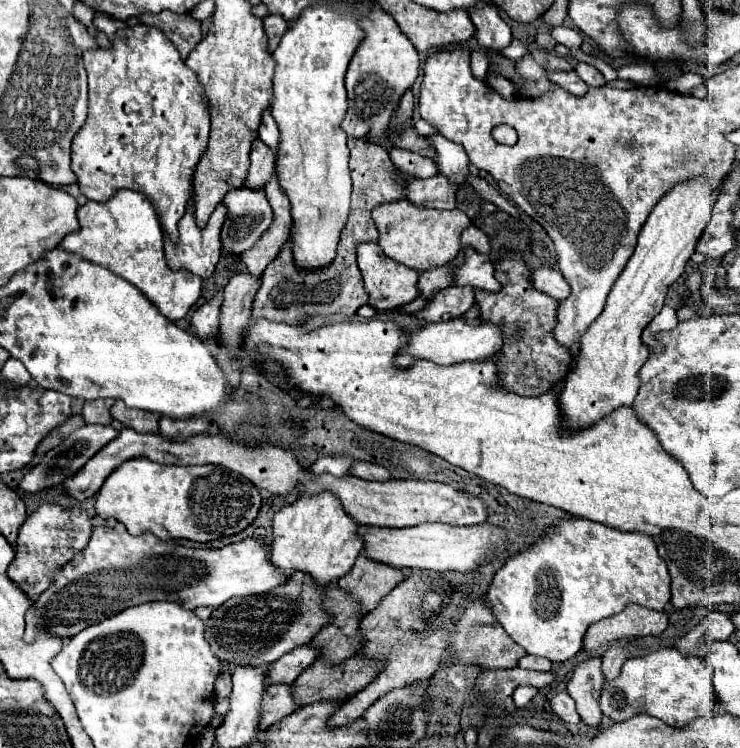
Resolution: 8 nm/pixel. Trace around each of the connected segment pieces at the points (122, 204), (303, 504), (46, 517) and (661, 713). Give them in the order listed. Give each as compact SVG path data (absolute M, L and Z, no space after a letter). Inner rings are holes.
M118 190L104 204L86 202L78 208L80 230L62 240L62 248L100 264L132 282L172 322L186 318L202 294L202 278L186 270L172 272L164 258L164 240L152 202L134 190Z
M322 492L318 496L300 496L294 504L288 504L280 512L274 514L272 520L272 550L270 562L274 562L280 570L300 570L310 574L318 588L332 586L350 566L354 566L356 556L362 552L362 538L356 534L358 524L344 512L340 500L332 492Z
M44 504L36 512L28 516L24 526L20 528L18 534L18 544L16 544L16 558L12 560L8 568L10 580L28 596L28 598L38 598L48 586L52 572L62 568L72 560L76 552L82 550L82 546L88 544L92 532L92 524L88 520L88 514L82 510L64 510L56 504Z
M660 648L648 656L624 662L620 676L606 684L600 696L602 714L614 722L622 722L634 714L650 714L670 726L684 726L700 716L710 716L716 708L710 664L698 656L682 656L676 648Z

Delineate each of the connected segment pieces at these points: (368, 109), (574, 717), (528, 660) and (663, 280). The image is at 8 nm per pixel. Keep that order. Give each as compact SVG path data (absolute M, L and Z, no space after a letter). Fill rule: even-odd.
M378 4L372 6L372 10L366 18L362 18L362 30L364 30L366 38L362 38L362 46L358 46L358 50L354 52L354 58L350 60L350 66L348 66L348 72L346 72L348 112L346 112L346 118L342 122L342 128L348 136L354 136L354 138L360 138L360 140L366 140L366 142L378 142L388 130L390 116L394 112L394 106L400 102L400 96L418 78L420 58L418 58L418 50L406 38L406 34L402 34L396 20L390 14L386 14Z
M560 692L560 694L556 694L554 698L552 698L552 710L554 710L554 714L562 720L562 722L566 722L566 724L578 724L580 722L580 716L578 716L578 712L576 712L576 708L574 708L574 700L570 698L570 694L568 692Z
M524 656L520 662L518 662L520 668L528 668L528 670L548 672L552 669L552 662L544 657L540 656Z
M702 174L678 182L678 186L668 190L650 212L640 230L634 254L606 298L606 310L602 310L594 320L594 326L582 334L582 354L578 354L576 368L572 368L558 394L562 414L566 414L566 422L570 422L574 430L592 426L598 418L604 418L618 406L632 406L640 388L638 372L650 356L648 346L644 346L640 338L642 330L662 310L668 286L682 276L686 260L694 254L698 238L710 220L714 202L710 176Z

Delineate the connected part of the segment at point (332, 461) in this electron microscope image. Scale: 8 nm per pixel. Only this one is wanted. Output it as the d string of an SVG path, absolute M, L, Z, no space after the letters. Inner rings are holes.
M320 456L314 464L312 464L312 472L314 474L332 474L332 476L350 476L350 466L352 466L352 458L344 458L344 456Z

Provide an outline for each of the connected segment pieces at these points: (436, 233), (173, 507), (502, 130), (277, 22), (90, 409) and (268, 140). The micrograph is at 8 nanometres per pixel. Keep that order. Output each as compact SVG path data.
M408 198L376 206L372 210L372 220L380 234L378 244L382 252L400 264L414 268L416 272L446 266L446 262L454 260L460 252L460 234L470 226L470 218L458 208L422 208L412 204Z
M134 458L120 464L102 484L96 496L96 512L102 518L114 518L126 526L130 534L152 532L160 540L192 540L192 542L210 542L224 536L232 536L242 532L246 526L254 522L258 510L262 506L262 496L258 488L242 474L234 474L232 470L218 468L214 464L206 466L166 466L152 462L148 458Z
M506 124L494 128L492 130L492 136L497 142L508 146L514 145L518 139L516 130Z
M270 14L270 16L266 16L264 20L262 20L262 24L264 24L264 32L266 32L266 36L268 36L268 50L276 50L276 46L278 46L278 42L280 42L280 38L282 38L282 34L286 32L286 28L288 28L288 22L282 18L282 16L274 16L274 14Z
M108 398L108 400L90 400L90 402L84 402L84 408L82 408L82 416L86 420L86 424L110 424L112 422L112 416L110 416L110 408L112 408L114 400Z
M266 110L266 114L262 114L262 124L258 128L258 136L260 140L270 146L272 150L278 148L278 138L280 138L280 132L278 132L278 126L270 114L270 110Z

